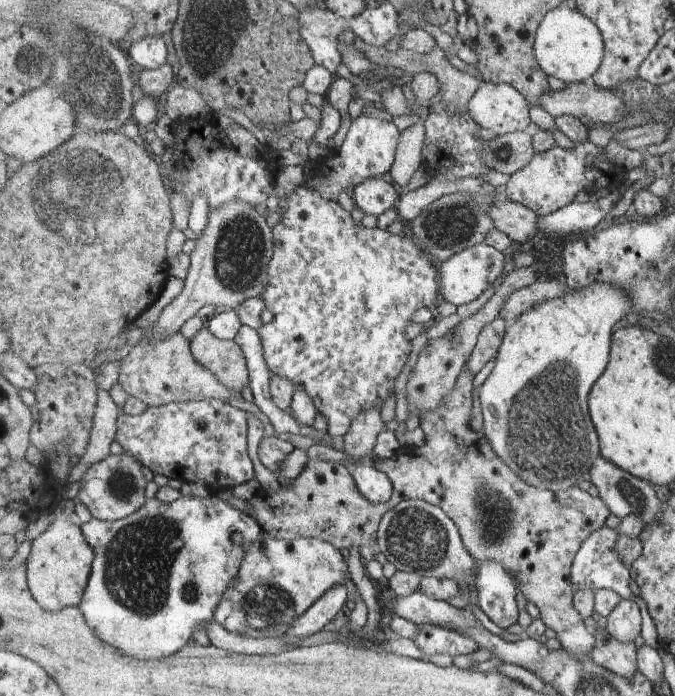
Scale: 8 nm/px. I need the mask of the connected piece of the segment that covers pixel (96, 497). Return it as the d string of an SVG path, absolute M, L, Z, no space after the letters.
M124 451L119 455L110 455L99 464L95 464L85 474L81 481L80 491L77 493L78 499L88 508L95 519L115 522L128 517L148 501L145 496L147 480L141 472L141 467L145 466L131 452Z

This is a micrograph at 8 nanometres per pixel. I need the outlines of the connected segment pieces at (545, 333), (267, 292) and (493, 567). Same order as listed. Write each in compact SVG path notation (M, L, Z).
M595 282L581 290L570 289L563 298L537 304L506 328L503 344L494 360L495 366L479 393L483 428L493 450L529 482L529 486L565 491L577 486L582 481L581 476L589 473L600 457L600 436L589 412L589 397L593 386L608 368L615 324L633 311L627 290L609 282Z
M299 185L287 194L280 202L280 213L283 214L281 220L272 228L274 234L274 257L269 264L269 282L263 290L263 302L265 308L273 314L270 323L259 325L259 336L262 338L265 360L268 362L272 376L281 376L287 378L295 384L296 390L305 390L311 395L313 402L319 414L325 417L327 422L327 430L331 437L338 439L344 437L351 428L353 420L361 414L367 412L371 408L381 408L387 398L395 398L394 388L397 382L397 376L403 372L409 354L411 354L411 340L405 338L405 328L411 325L415 320L415 315L423 308L437 305L442 299L440 294L441 278L439 264L425 252L419 244L413 244L416 239L414 237L407 238L390 234L386 229L367 228L365 225L357 225L353 220L351 212L341 208L337 200L325 200L315 188L307 188L307 186Z
M487 560L479 564L479 574L475 581L475 601L486 616L499 628L509 628L519 622L519 606L517 606L517 585L513 577L499 562Z

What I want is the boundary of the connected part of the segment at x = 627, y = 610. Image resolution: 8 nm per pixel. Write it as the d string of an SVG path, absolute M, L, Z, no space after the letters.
M622 598L621 604L608 616L606 622L610 637L617 638L619 642L635 642L641 634L641 608L633 600Z

